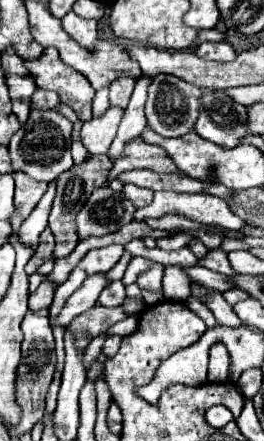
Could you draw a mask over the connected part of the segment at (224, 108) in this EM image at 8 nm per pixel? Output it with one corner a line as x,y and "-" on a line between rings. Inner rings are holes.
210,91
202,97
200,117
196,121
196,133
206,141
222,145
226,149
238,147
242,137
248,135
246,129
246,109
238,107
224,91

